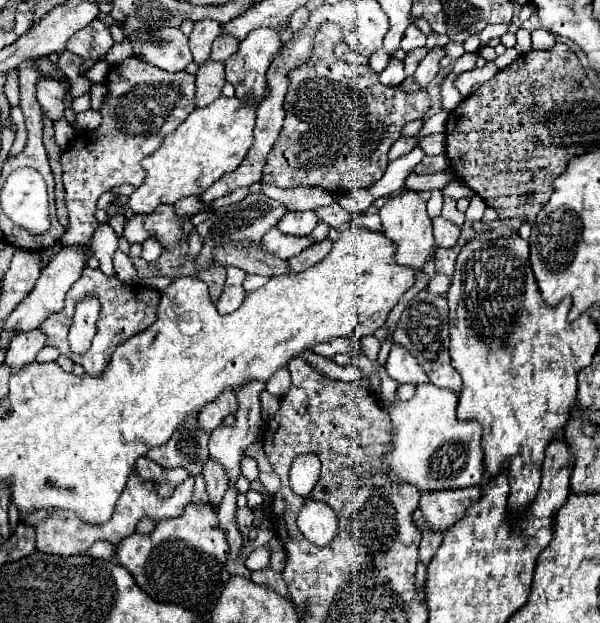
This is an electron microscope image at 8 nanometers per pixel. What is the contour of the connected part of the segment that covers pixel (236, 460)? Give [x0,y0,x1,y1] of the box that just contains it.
[209,381,265,483]

